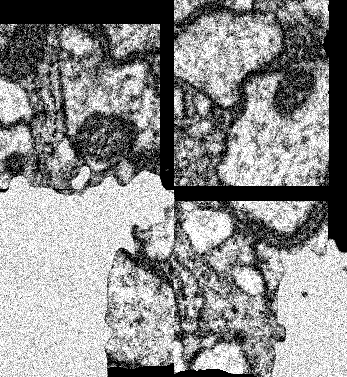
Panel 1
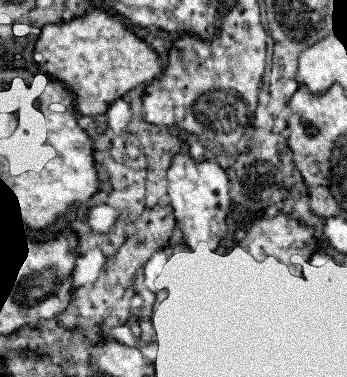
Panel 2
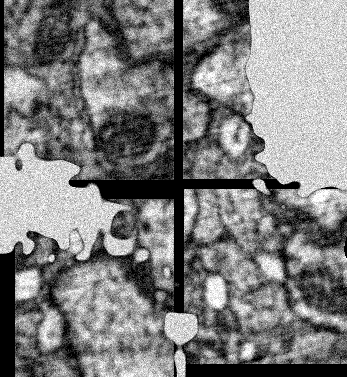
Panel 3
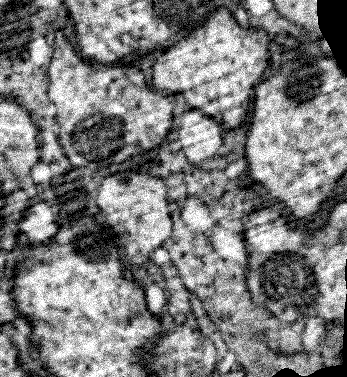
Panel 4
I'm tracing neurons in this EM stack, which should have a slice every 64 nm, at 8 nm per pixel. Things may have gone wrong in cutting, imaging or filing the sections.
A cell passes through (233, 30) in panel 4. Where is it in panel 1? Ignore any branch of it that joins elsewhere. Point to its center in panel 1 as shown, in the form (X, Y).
(220, 49)

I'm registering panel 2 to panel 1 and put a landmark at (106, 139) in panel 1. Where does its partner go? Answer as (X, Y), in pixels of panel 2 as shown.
(219, 115)

